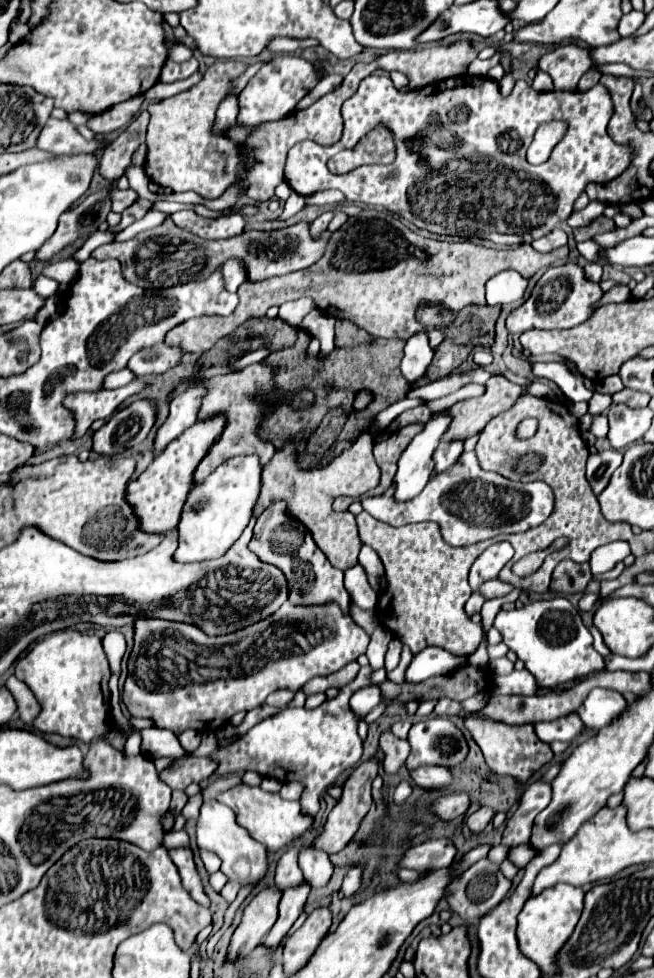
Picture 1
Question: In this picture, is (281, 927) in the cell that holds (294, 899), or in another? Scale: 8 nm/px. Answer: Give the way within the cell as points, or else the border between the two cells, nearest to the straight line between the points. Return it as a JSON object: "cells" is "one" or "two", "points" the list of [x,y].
{"cells":"one","points":[[286,923]]}

